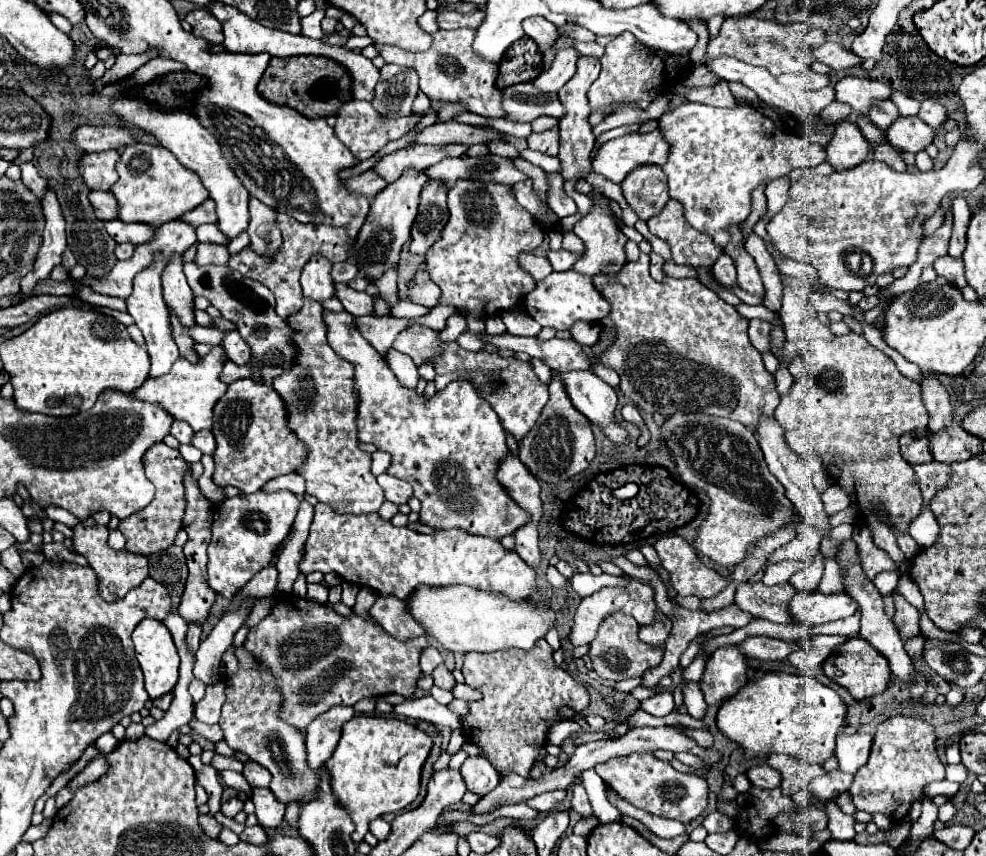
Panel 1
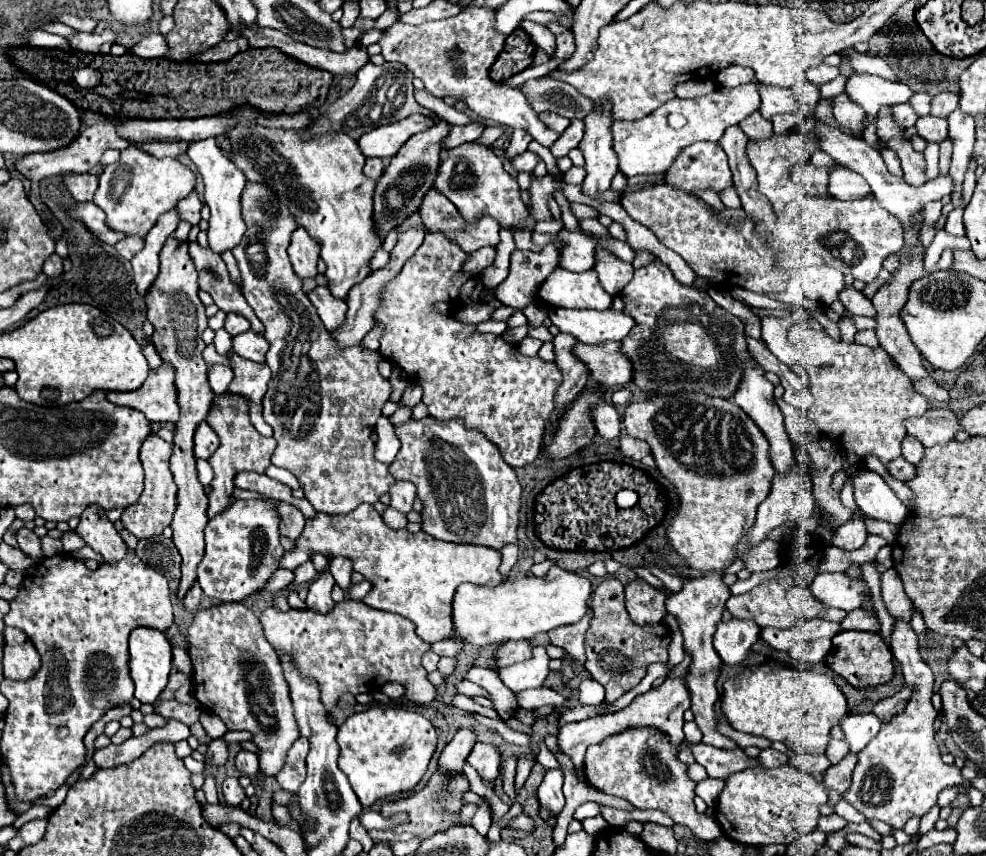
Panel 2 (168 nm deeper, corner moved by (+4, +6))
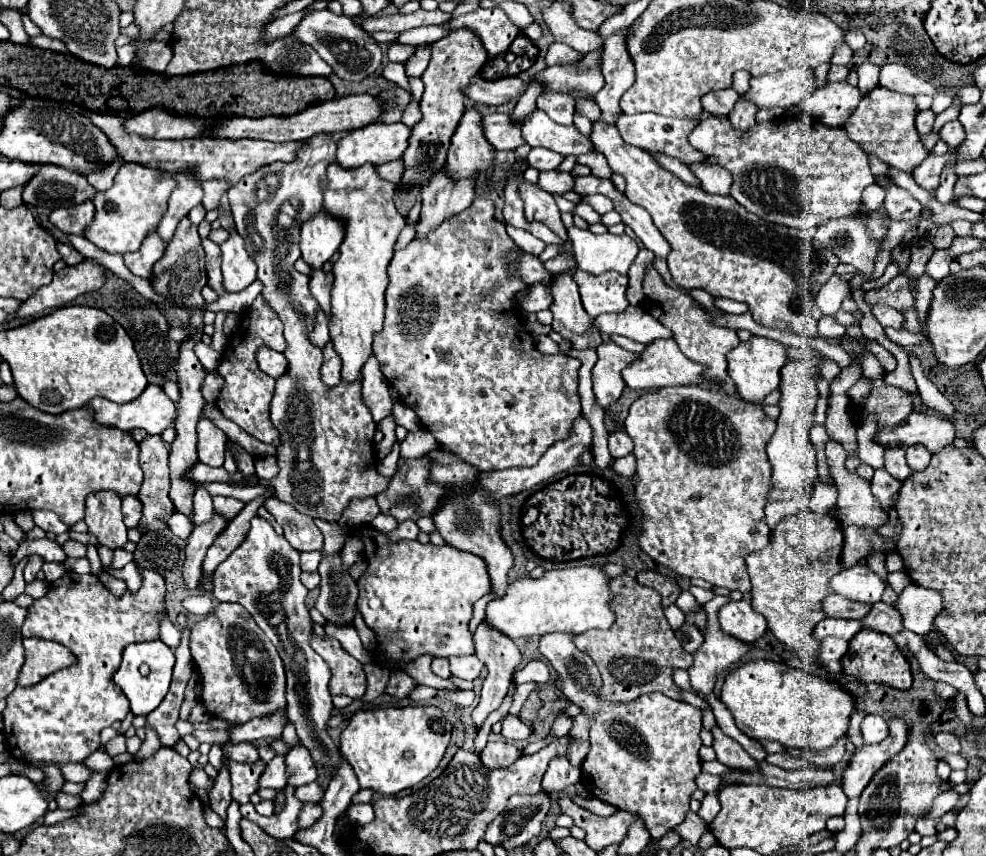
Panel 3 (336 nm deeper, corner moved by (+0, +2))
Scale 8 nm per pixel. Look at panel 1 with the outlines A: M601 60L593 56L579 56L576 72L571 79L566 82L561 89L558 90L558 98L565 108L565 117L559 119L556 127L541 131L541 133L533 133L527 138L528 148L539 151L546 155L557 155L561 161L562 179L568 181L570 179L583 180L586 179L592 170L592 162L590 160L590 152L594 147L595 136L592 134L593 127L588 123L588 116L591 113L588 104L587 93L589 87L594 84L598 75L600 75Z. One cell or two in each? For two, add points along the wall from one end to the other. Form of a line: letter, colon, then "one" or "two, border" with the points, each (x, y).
A: two, border (558, 126), (559, 146), (557, 156)

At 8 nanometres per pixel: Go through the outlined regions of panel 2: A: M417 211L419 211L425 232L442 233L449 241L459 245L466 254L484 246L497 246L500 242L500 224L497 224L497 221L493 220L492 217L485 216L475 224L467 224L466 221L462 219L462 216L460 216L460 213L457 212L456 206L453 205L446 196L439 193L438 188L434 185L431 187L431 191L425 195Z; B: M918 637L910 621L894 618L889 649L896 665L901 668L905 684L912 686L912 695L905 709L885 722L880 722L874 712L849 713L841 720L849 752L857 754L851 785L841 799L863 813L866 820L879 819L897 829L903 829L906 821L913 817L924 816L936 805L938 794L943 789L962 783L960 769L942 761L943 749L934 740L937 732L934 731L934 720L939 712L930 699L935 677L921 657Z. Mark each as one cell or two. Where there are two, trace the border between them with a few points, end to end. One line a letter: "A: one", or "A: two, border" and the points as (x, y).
A: one
B: two, border (881, 722), (877, 733), (857, 754)

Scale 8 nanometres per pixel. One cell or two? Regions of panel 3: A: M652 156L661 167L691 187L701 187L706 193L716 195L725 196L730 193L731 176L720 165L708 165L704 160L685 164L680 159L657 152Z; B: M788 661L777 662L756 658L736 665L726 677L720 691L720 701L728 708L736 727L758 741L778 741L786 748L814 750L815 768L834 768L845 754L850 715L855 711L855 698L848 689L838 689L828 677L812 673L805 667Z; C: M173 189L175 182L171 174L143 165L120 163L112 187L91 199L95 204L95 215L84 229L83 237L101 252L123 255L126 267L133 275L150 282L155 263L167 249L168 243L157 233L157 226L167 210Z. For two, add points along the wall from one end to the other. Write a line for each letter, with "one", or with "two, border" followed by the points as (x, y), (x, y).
A: two, border (687, 164), (687, 168), (696, 177), (701, 186)
B: two, border (845, 736), (842, 736), (827, 749), (816, 752)
C: two, border (156, 230), (153, 229), (136, 250), (126, 252), (123, 255)

